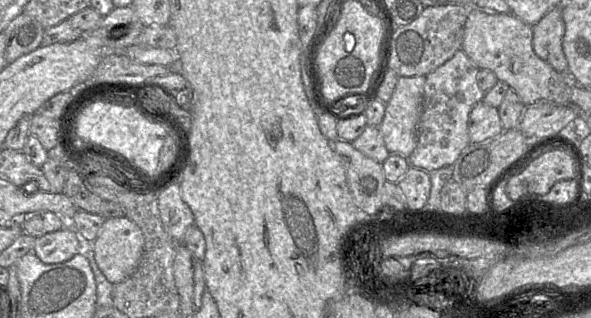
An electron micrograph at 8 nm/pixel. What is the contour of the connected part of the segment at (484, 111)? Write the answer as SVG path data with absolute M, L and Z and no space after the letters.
M484 101L478 102L468 119L468 133L471 143L482 142L496 137L504 131L498 108Z

